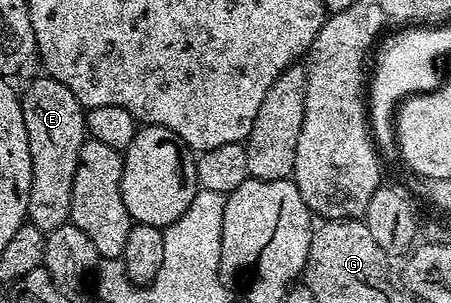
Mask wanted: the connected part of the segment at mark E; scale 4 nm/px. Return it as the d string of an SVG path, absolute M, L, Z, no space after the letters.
M39 74L39 79L34 79L26 87L26 92L21 92L20 98L22 101L22 112L24 113L24 129L28 129L28 149L32 157L32 181L30 182L30 196L28 197L28 209L26 217L29 223L36 225L36 229L44 232L49 232L52 229L60 229L60 225L70 222L70 210L72 209L72 181L76 177L76 165L80 161L80 149L86 144L86 111L83 108L79 99L74 96L72 89L68 89L68 85L60 85L60 81L51 79L49 75Z

